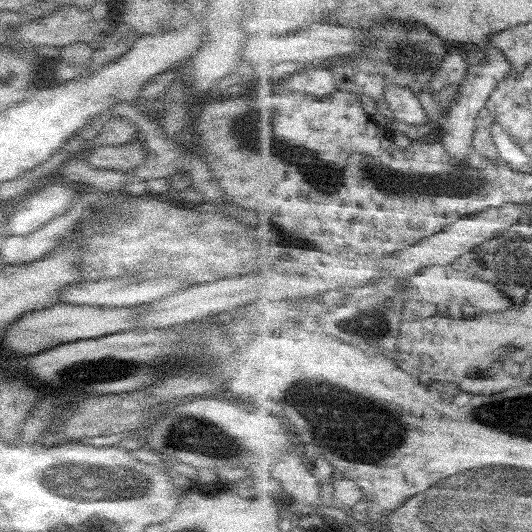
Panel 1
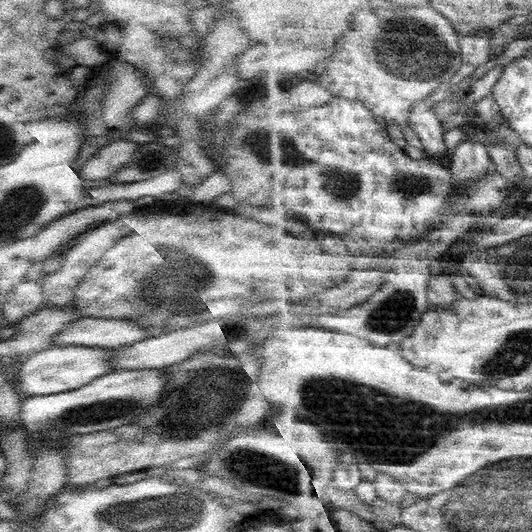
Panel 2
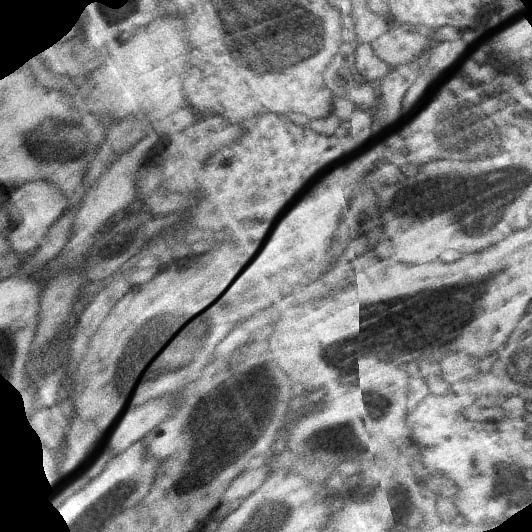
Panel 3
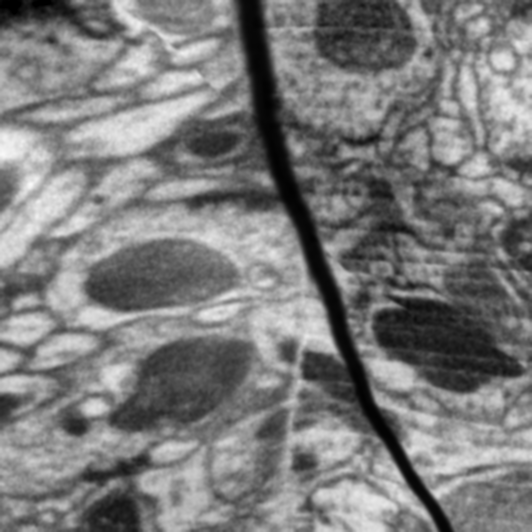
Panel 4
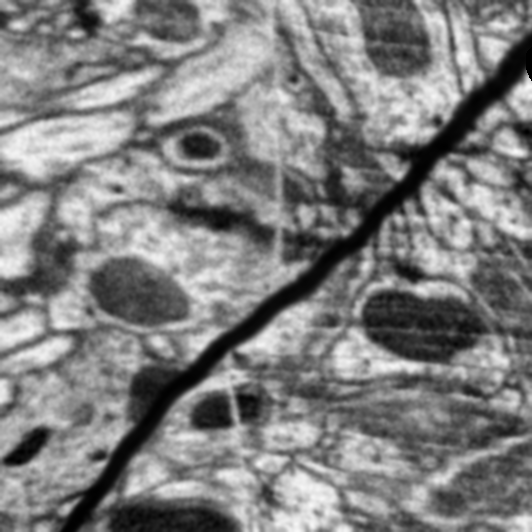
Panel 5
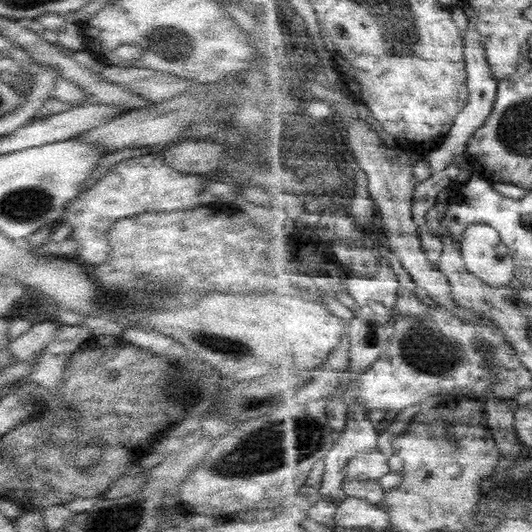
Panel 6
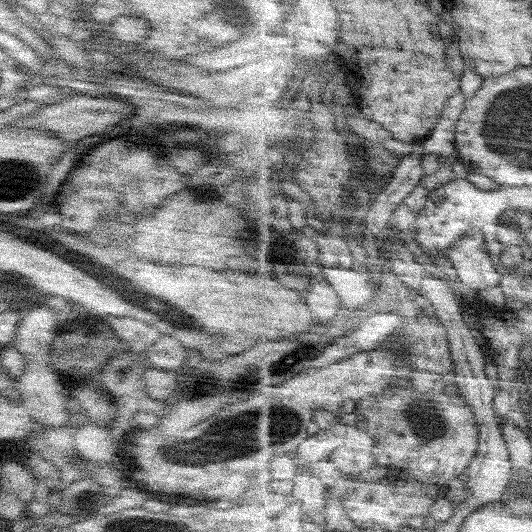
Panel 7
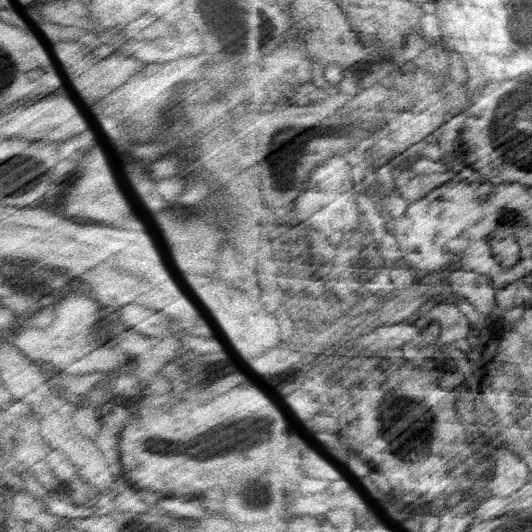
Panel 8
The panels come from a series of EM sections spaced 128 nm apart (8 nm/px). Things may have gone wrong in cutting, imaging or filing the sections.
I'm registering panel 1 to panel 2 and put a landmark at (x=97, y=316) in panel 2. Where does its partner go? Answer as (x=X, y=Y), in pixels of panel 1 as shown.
(x=65, y=282)

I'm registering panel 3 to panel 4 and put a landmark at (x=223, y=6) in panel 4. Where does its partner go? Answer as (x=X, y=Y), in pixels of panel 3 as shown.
(x=91, y=117)

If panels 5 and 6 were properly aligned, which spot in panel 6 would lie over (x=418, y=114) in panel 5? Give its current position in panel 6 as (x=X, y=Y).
(x=421, y=110)

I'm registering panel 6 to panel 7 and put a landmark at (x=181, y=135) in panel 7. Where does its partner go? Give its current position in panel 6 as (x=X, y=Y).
(x=193, y=152)

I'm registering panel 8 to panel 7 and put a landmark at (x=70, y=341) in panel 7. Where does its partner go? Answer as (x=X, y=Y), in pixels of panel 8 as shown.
(x=82, y=327)

